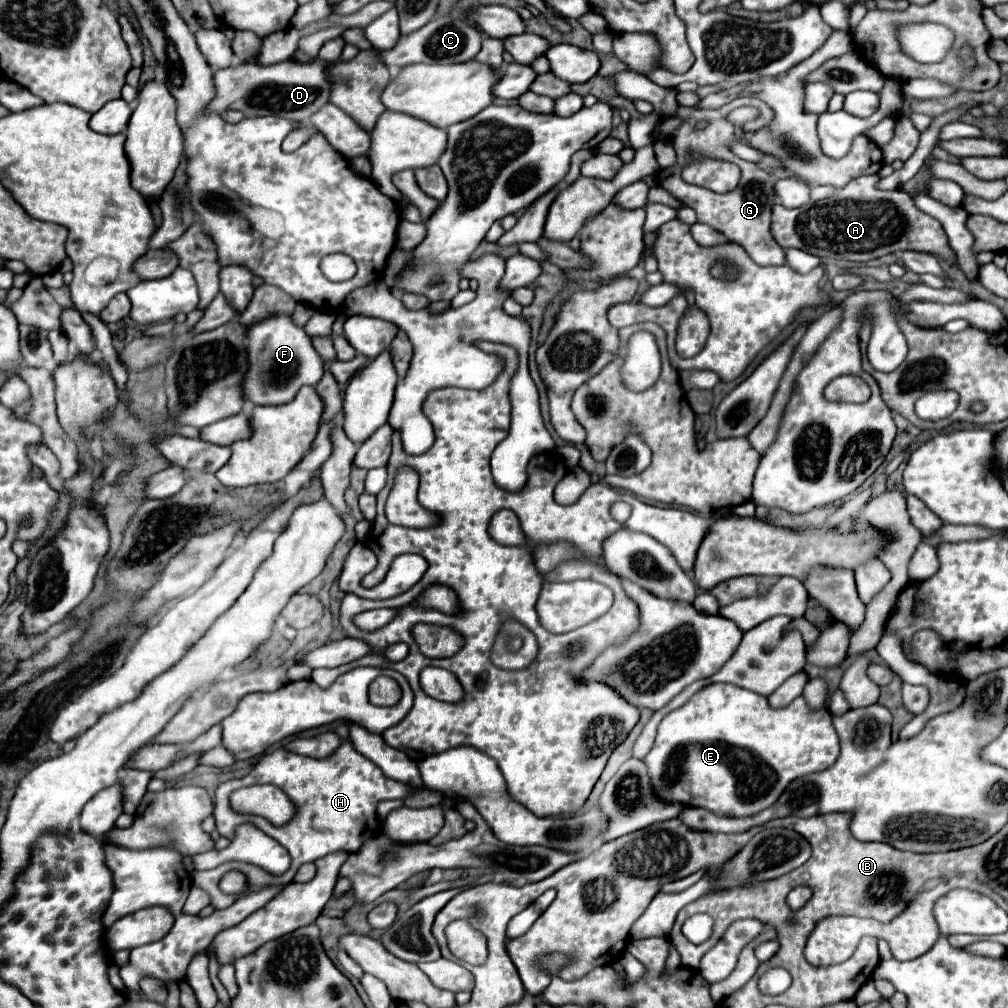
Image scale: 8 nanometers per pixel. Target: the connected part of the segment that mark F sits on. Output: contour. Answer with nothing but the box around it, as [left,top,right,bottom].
[243,314,323,406]

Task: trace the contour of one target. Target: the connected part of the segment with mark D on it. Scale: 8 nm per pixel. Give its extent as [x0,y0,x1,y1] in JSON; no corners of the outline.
[207,60,329,122]

